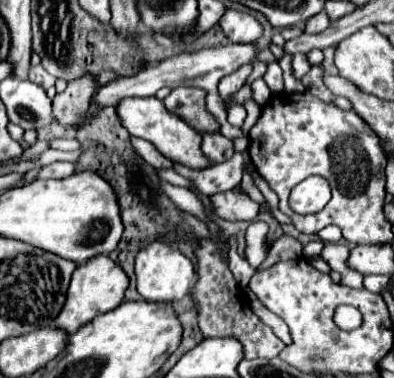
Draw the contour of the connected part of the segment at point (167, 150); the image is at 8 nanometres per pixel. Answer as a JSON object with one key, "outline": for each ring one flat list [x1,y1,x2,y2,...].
{"outline":[[154,95,152,97,124,97,116,105,116,111,122,121,122,127,126,127,130,135,150,141,164,157,184,163,194,169,208,167,208,159,200,151,202,135,198,135,192,127,188,127,180,117,170,113,158,97,154,97]]}

